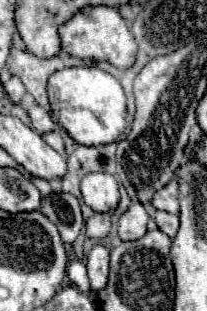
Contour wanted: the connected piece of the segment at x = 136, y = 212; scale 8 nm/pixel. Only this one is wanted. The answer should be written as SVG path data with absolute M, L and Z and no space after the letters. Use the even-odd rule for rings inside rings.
M134 200L130 204L130 208L122 214L120 222L118 222L118 236L122 240L138 240L138 238L142 238L146 234L148 220L150 220L148 208L142 202Z

